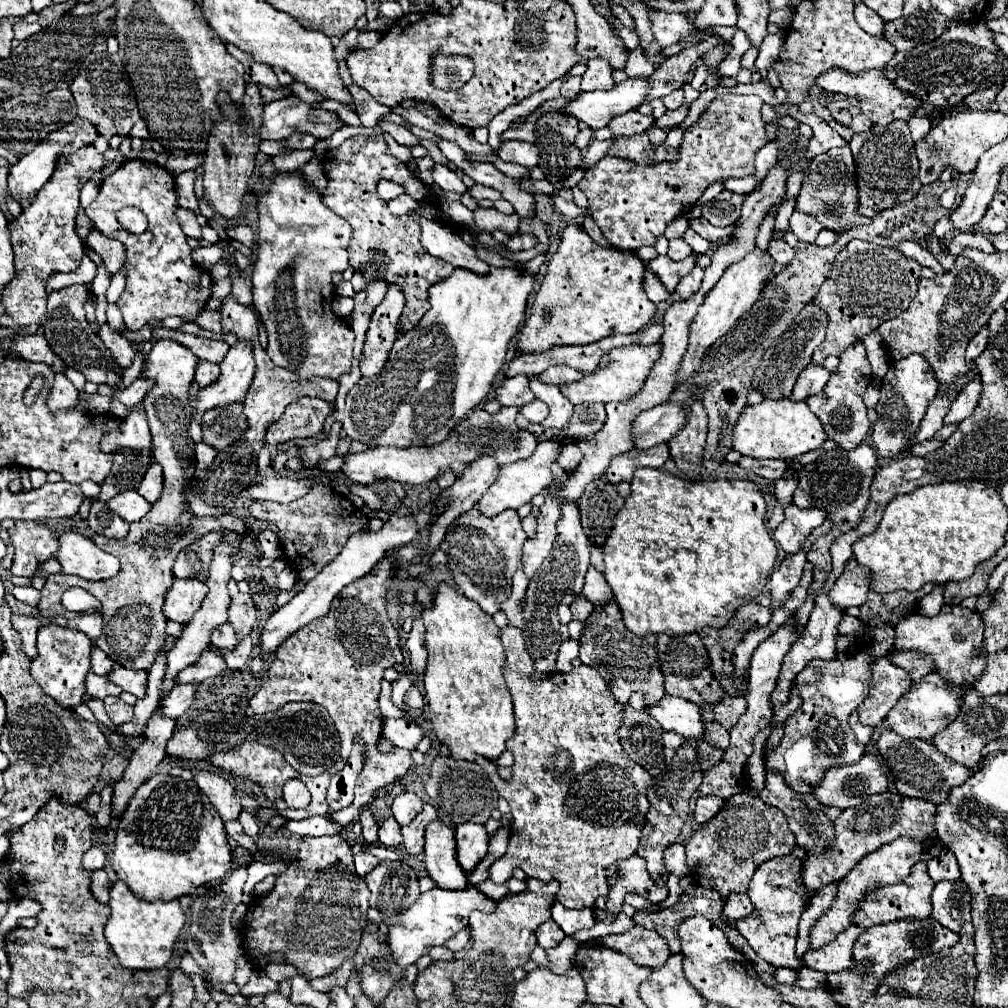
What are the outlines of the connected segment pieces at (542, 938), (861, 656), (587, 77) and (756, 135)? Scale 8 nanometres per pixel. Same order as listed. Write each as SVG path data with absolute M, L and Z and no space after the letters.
M548 920L544 922L538 930L536 930L536 938L538 938L538 944L548 950L548 948L554 948L556 944L560 944L560 940L564 938L566 934L560 930L560 926L554 922L554 920Z
M882 624L874 632L874 642L860 646L858 652L838 654L834 660L812 660L804 672L798 674L796 686L802 696L802 708L786 718L784 736L780 744L766 752L766 770L780 772L786 784L798 794L814 792L828 768L840 764L856 764L864 756L866 746L860 744L848 724L848 716L868 696L870 664L886 656L894 644L894 626Z
M588 60L588 70L582 76L582 90L608 90L614 86L612 68L606 60Z
M726 94L726 96L716 98L716 100L710 104L710 108L698 118L698 122L692 124L690 128L686 128L684 140L682 140L682 144L680 144L680 160L678 160L678 162L662 162L662 164L644 166L644 168L642 168L642 166L632 166L630 162L620 160L620 158L612 158L612 156L604 156L600 162L596 162L596 164L584 174L584 178L578 182L578 186L580 186L580 190L582 190L582 192L586 194L586 198L588 198L588 214L590 214L592 220L598 224L598 228L602 230L602 234L612 242L612 246L622 248L622 250L636 250L636 248L640 248L640 246L654 246L654 244L656 244L656 238L664 234L668 222L670 222L676 214L686 214L686 212L698 202L698 198L704 194L704 190L706 190L710 184L714 184L714 182L724 182L724 180L728 180L728 178L732 178L732 176L744 178L744 176L754 174L754 156L756 156L756 152L768 142L768 138L766 138L766 128L764 128L766 124L764 124L762 114L760 114L762 106L764 106L764 100L758 98L758 96L732 96L732 94Z

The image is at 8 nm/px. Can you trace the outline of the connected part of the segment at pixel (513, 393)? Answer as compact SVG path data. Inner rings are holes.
M528 376L506 378L506 382L498 388L496 400L502 406L524 406L534 400L532 390L528 388Z

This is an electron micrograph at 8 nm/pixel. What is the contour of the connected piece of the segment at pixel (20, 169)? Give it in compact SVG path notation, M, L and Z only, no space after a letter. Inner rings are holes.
M74 118L70 124L58 128L58 130L54 130L50 136L42 138L32 152L28 152L26 156L22 156L18 164L10 166L8 190L10 190L12 198L14 198L16 202L20 202L20 200L28 198L30 194L38 192L38 190L42 188L42 184L52 178L52 172L56 170L56 164L60 162L60 156L72 154L72 152L76 152L76 148L88 146L88 144L92 144L96 138L98 138L96 126L94 126L94 124L88 124L88 120L80 120L80 118Z

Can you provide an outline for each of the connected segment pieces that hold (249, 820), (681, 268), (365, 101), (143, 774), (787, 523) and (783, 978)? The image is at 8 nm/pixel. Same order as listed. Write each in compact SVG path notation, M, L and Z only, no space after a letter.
M242 812L242 814L240 814L240 820L238 820L238 822L242 824L242 828L244 828L244 834L248 834L248 836L252 836L252 838L258 834L258 824L256 824L254 816L250 816L250 814Z
M692 254L692 256L688 256L688 258L682 260L682 262L674 262L674 260L666 258L666 256L656 256L656 258L650 262L650 270L662 280L662 284L664 284L670 292L674 292L676 284L678 284L688 272L692 272L692 268L696 266L696 258L698 258L698 254Z
M350 84L346 88L348 88L350 96L352 96L352 104L356 104L356 110L354 112L358 114L362 126L376 126L378 118L382 114L388 114L390 112L390 108L386 108L386 106L378 104L376 100L372 100L372 96L368 96L368 92L360 90L356 84Z
M158 710L148 718L146 732L142 744L132 752L132 758L128 762L128 768L124 772L124 778L116 782L114 786L114 800L112 810L124 812L130 798L138 790L138 786L144 784L154 774L154 768L164 760L166 756L166 742L170 740L174 732L176 720L162 716Z
M790 504L784 512L786 512L786 520L774 530L774 540L782 546L786 554L792 554L800 550L800 544L804 544L812 528L818 528L820 524L824 524L824 512L800 510L794 504Z
M776 968L774 978L782 984L796 984L796 972L790 968Z

